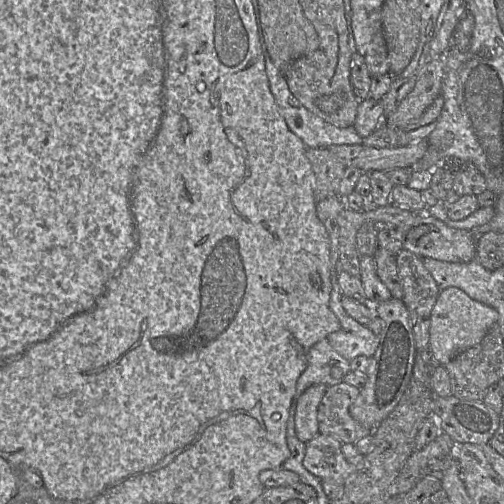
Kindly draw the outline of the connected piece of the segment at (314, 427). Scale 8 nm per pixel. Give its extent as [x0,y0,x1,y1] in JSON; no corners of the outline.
[295,384,327,444]

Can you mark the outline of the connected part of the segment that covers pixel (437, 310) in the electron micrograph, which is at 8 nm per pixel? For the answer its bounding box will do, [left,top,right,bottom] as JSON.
[429,287,498,366]

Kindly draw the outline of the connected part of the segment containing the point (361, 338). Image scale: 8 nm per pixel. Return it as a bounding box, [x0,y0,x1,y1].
[326,269,379,362]

